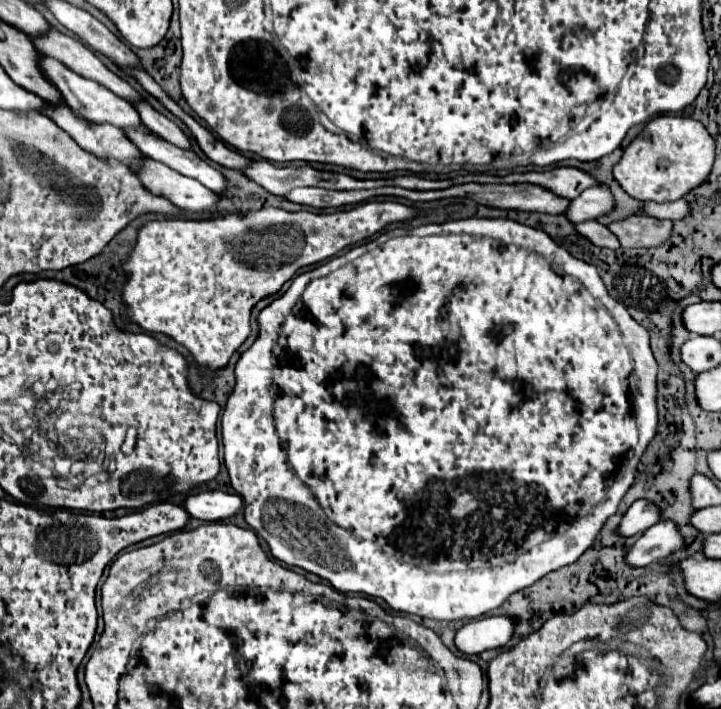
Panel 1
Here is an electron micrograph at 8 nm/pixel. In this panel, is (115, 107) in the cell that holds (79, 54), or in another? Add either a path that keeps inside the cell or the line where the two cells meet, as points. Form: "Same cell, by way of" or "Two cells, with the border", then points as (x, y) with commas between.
Two cells, with the border (61, 62), (76, 74), (90, 80), (95, 80), (98, 84), (114, 92), (116, 96), (120, 96), (120, 98), (133, 103)

